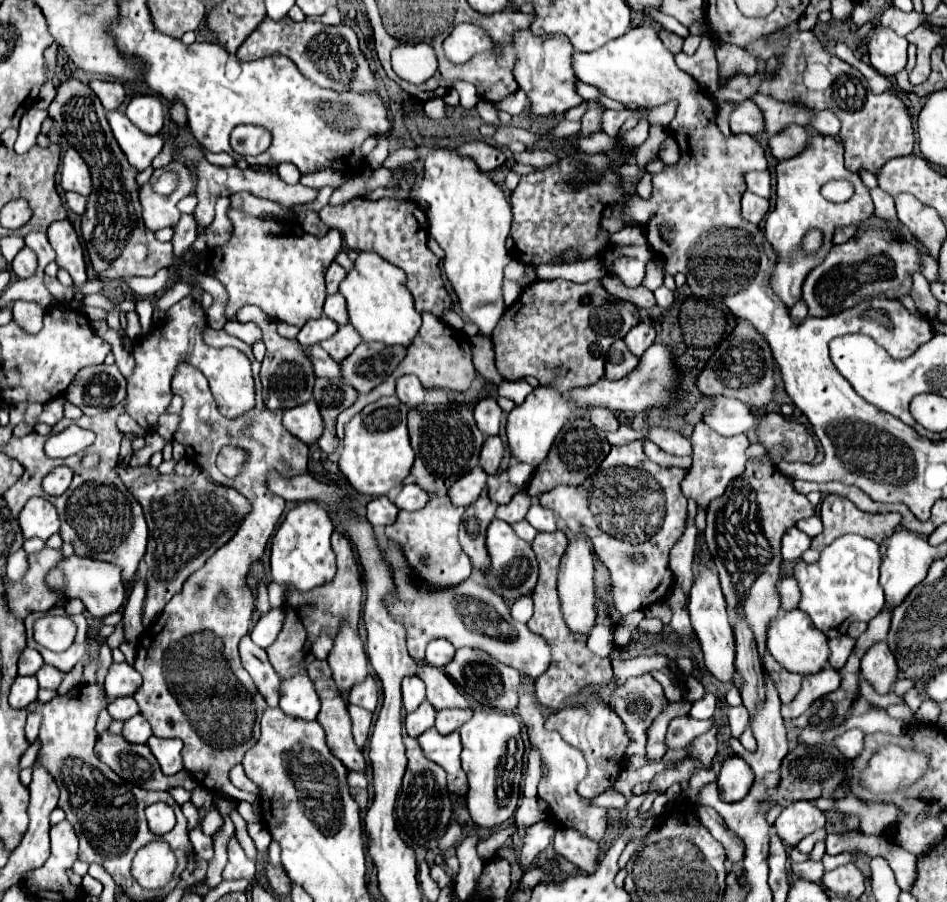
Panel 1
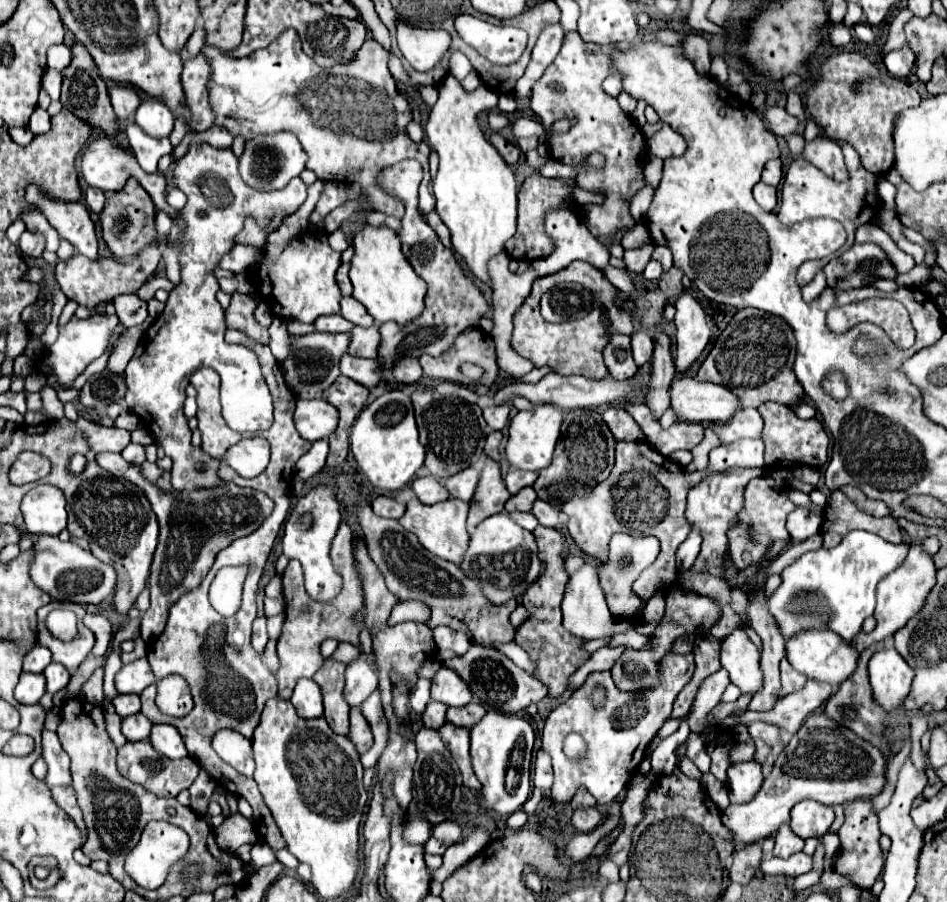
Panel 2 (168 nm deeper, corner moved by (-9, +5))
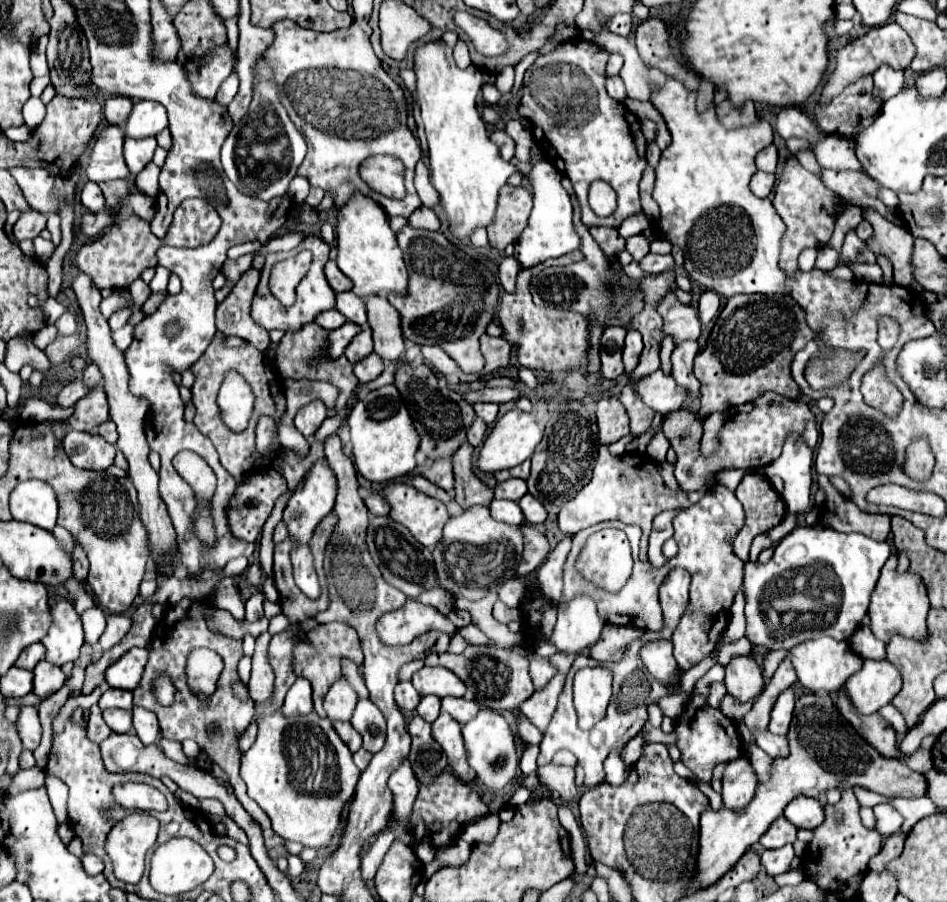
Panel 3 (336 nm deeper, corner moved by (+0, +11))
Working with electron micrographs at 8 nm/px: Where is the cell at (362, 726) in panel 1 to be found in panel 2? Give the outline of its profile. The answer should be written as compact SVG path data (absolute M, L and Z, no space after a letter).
M351 709L351 725L349 725L349 737L355 743L359 753L365 753L373 745L373 733L361 713L361 709Z

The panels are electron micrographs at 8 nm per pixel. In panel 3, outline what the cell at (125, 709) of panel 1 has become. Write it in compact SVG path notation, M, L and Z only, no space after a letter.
M108 687L104 695L100 697L100 709L110 709L110 707L120 707L120 709L132 709L132 691L124 689L112 689Z

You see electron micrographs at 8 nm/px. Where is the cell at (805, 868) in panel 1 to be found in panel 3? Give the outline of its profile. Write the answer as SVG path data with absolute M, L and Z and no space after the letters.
M784 845L780 849L766 849L762 853L762 865L766 867L768 875L782 875L790 869L792 859L794 859L794 847L792 845Z

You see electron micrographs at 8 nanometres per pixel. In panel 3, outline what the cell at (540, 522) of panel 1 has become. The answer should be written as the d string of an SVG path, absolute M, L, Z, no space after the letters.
M526 493L526 495L518 501L518 505L520 505L520 509L522 509L526 521L532 523L532 525L536 525L536 523L544 523L546 517L548 517L544 505L542 505L540 501L536 501L530 493Z

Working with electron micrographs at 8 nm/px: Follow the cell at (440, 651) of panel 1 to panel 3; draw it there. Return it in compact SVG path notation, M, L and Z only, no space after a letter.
M408 599L402 609L386 613L378 621L378 637L388 645L406 645L414 637L428 631L440 631L452 637L456 635L458 627L434 607L422 605L414 599Z

